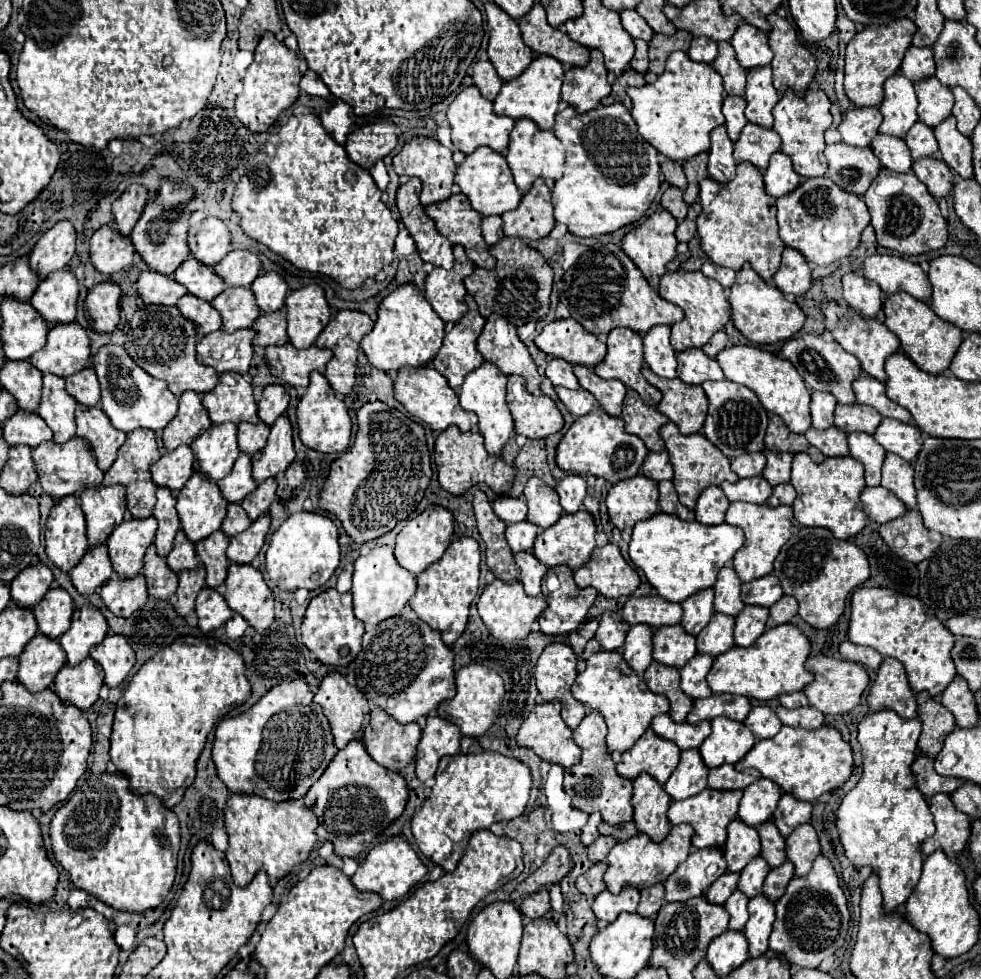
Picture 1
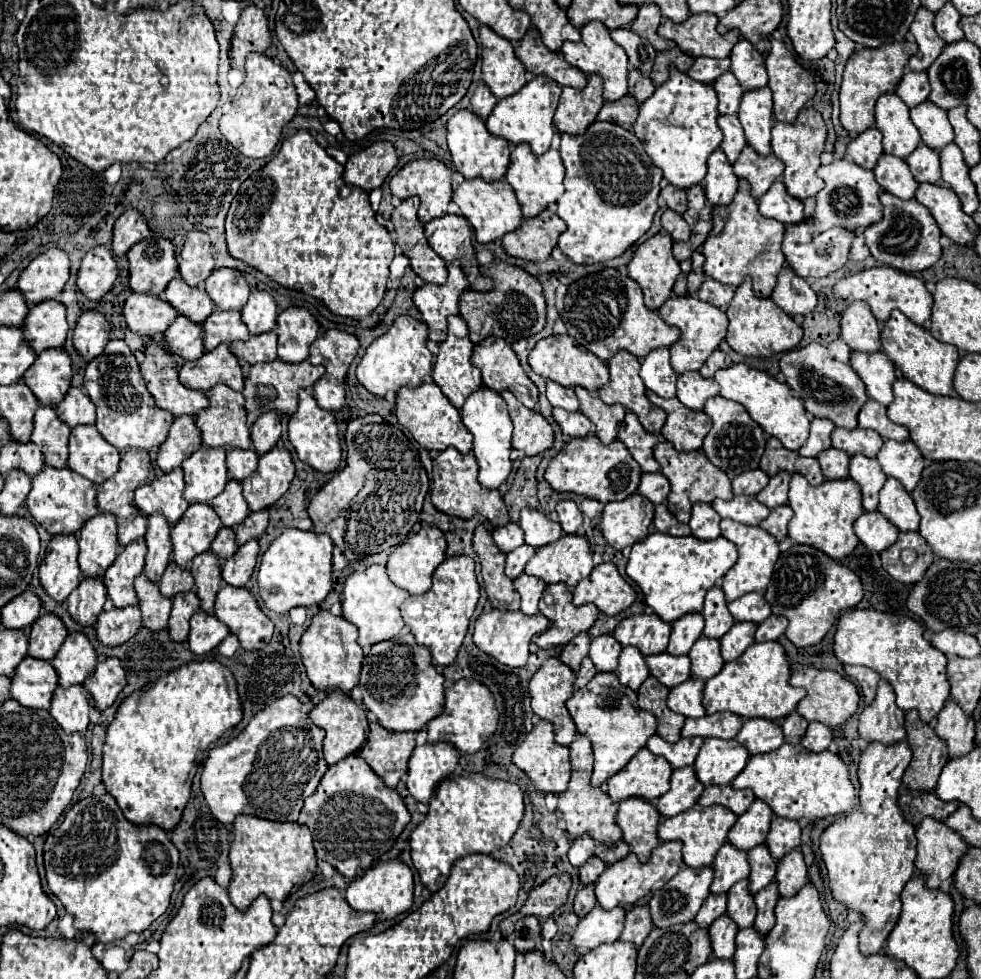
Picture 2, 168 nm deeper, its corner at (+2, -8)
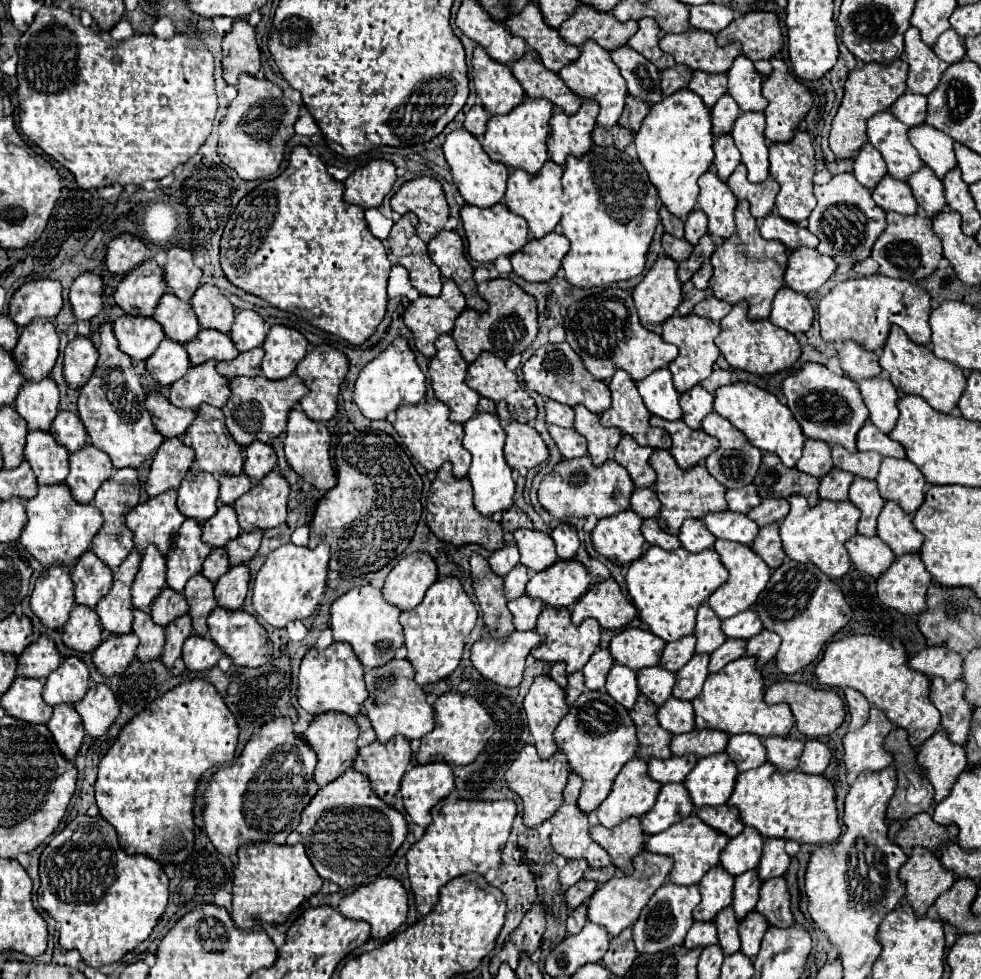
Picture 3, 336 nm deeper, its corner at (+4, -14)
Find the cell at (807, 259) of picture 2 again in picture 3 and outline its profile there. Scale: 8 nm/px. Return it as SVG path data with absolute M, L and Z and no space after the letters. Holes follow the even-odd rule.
M800 246L792 250L788 258L788 268L784 274L784 282L788 288L808 294L818 290L828 278L834 274L836 262L832 256L822 256L814 248Z

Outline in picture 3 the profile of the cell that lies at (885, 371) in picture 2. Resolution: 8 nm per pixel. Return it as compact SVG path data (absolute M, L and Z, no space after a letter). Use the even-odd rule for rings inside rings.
M880 374L880 376L874 376L874 378L860 380L858 388L862 392L864 404L870 410L870 420L884 434L888 434L898 420L898 408L896 408L898 392L896 392L894 384Z

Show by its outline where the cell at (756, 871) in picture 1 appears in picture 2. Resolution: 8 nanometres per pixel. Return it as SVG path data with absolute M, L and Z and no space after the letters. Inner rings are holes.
M742 880L730 888L726 914L730 918L734 918L734 922L740 930L754 924L756 906L754 906L754 896L750 896L750 892L748 892L748 880Z

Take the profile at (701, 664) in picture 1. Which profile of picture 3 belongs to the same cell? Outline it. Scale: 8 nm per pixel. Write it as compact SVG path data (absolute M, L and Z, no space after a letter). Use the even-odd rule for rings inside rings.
M670 696L664 706L658 708L658 722L664 730L672 734L692 732L694 730L694 708L690 700L680 700Z

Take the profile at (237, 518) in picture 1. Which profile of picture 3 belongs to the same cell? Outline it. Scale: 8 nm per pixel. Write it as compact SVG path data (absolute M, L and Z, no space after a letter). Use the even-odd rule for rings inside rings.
M214 548L210 552L210 556L206 558L204 562L204 570L202 574L210 580L210 582L216 582L222 574L226 574L230 568L230 562L228 562L228 554L226 554L226 548Z

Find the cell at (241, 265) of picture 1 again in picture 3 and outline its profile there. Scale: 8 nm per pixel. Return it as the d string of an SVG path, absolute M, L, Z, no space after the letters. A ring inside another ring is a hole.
M202 284L192 296L190 304L202 328L216 328L220 332L230 332L236 308L214 284Z

